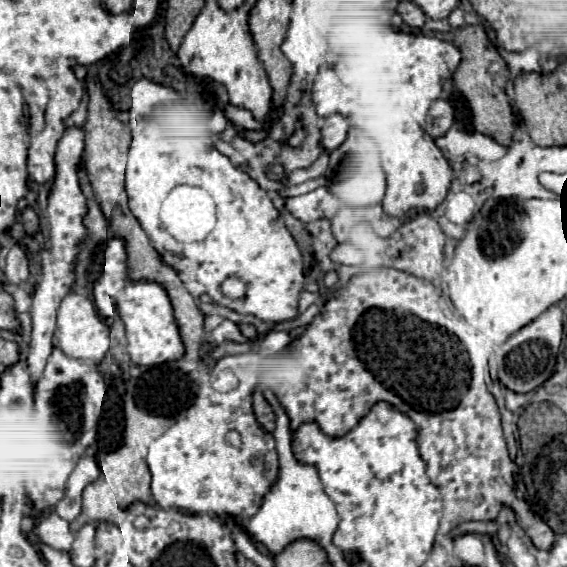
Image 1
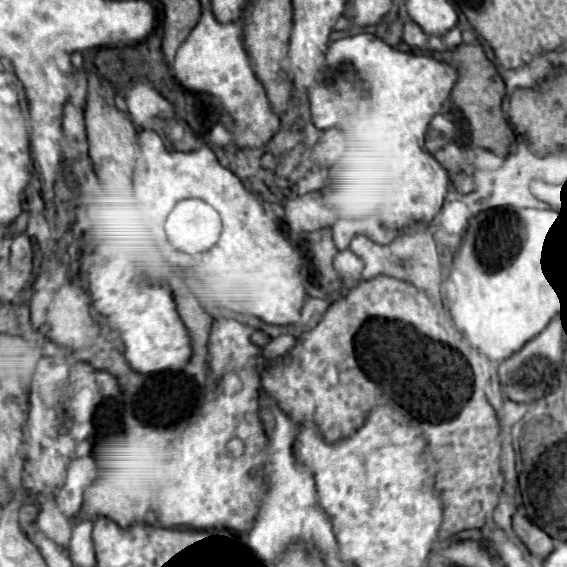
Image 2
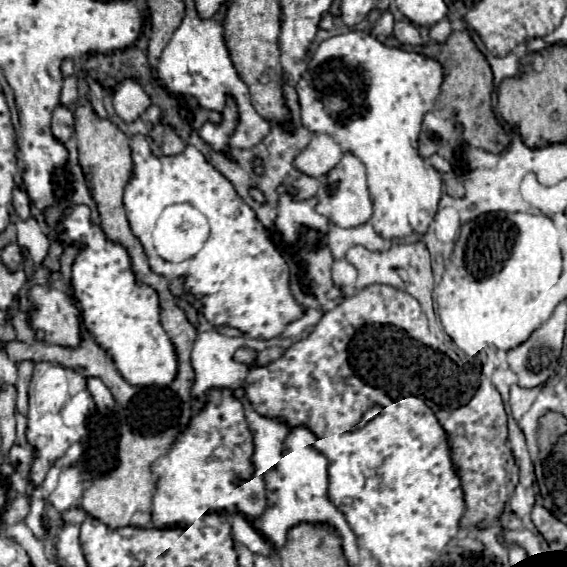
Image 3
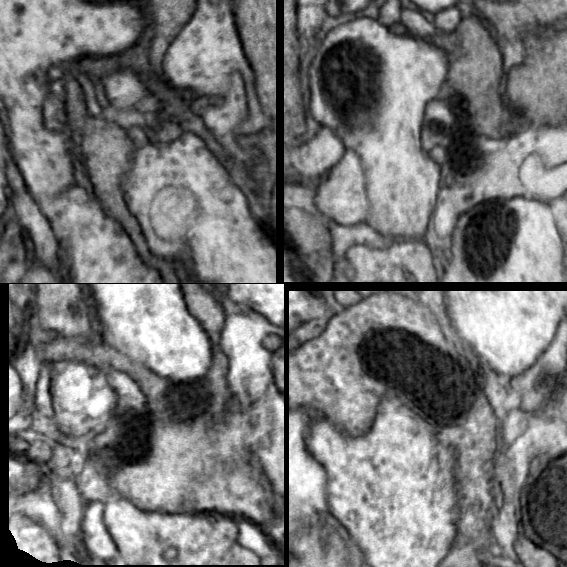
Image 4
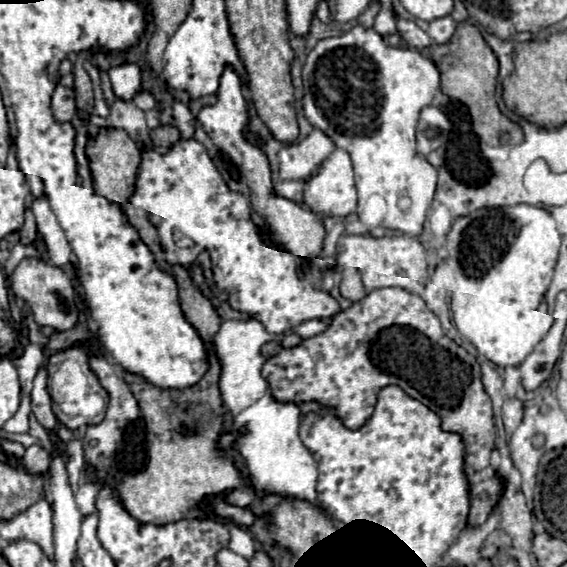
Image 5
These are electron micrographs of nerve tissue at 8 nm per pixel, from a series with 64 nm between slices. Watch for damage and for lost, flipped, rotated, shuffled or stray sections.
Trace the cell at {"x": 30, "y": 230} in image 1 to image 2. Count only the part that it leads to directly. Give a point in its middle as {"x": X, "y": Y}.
{"x": 36, "y": 204}

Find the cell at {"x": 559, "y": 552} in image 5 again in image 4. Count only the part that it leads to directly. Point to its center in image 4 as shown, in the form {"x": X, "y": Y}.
{"x": 539, "y": 562}

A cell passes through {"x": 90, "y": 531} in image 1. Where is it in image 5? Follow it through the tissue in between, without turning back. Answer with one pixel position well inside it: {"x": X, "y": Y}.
{"x": 97, "y": 563}

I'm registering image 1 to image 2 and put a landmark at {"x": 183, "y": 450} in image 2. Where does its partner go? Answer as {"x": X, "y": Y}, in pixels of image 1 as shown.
{"x": 182, "y": 439}

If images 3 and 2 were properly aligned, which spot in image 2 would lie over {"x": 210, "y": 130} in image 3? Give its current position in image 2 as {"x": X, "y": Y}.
{"x": 223, "y": 129}

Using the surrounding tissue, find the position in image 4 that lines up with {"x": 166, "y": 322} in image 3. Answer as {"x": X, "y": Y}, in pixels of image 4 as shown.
{"x": 191, "y": 307}

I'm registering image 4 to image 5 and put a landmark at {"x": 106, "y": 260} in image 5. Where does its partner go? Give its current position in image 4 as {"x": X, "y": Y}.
{"x": 91, "y": 252}

